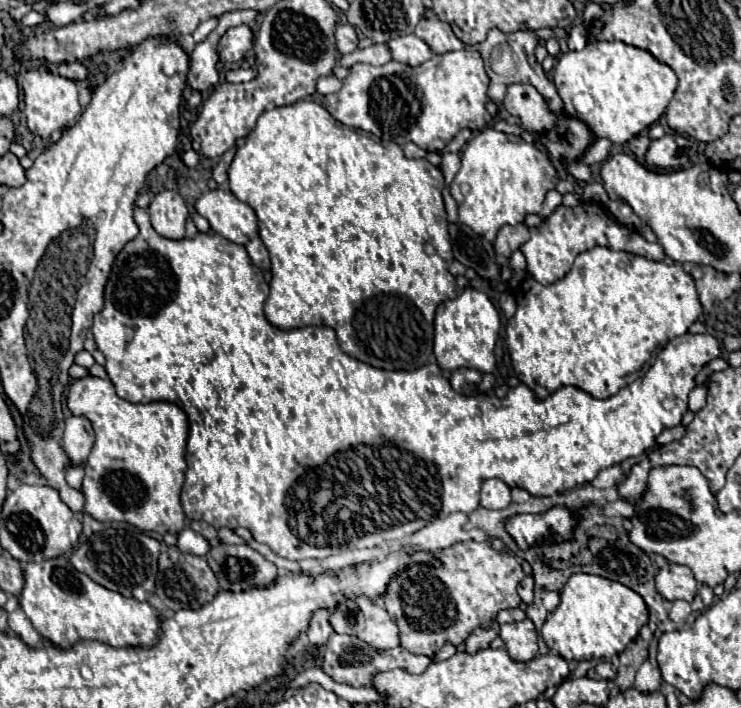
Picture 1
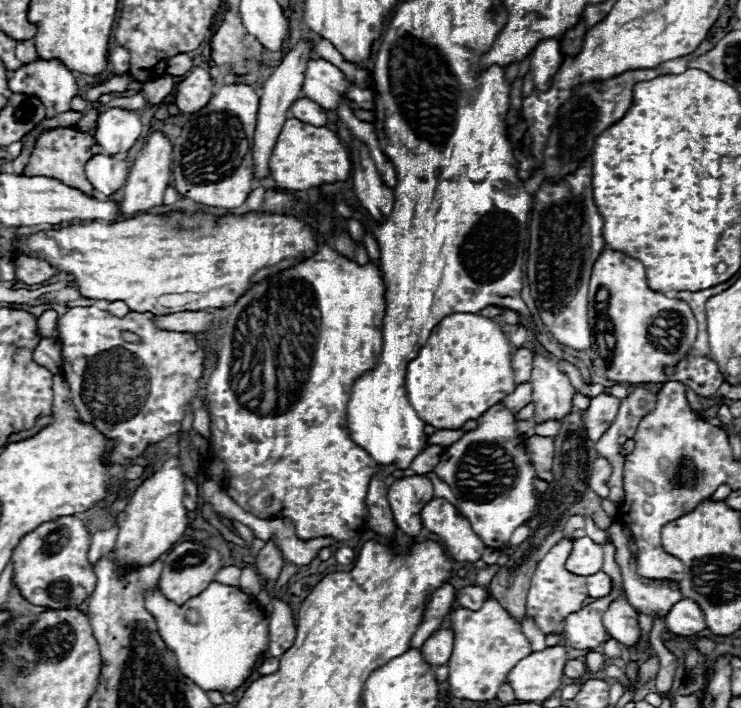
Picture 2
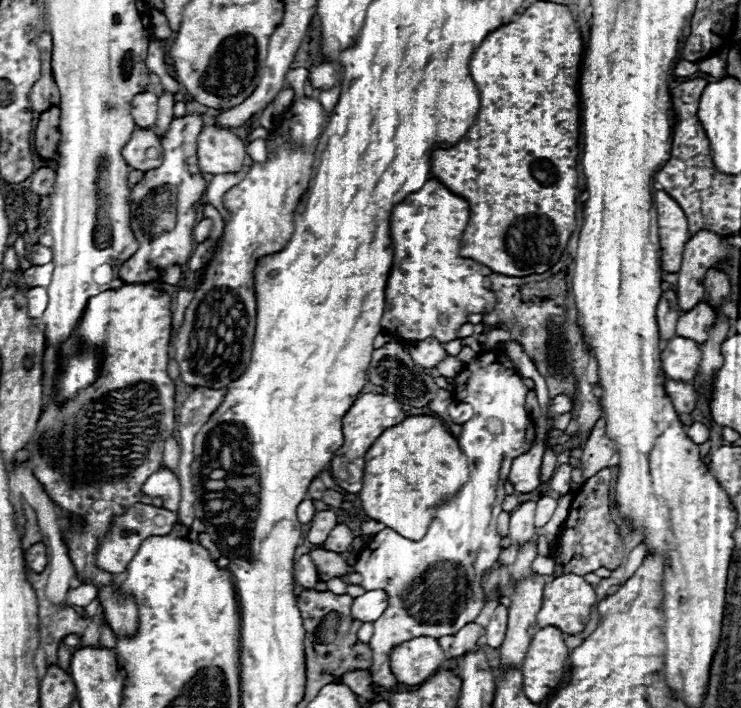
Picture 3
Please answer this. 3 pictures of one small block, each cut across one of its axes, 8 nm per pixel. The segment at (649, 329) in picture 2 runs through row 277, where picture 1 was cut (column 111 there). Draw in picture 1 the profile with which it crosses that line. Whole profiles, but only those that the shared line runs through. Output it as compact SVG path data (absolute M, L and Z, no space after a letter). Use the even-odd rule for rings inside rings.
M64 556L26 562L24 588L18 596L20 608L32 622L38 634L62 648L70 648L76 640L98 640L114 648L122 646L154 646L158 640L158 610L148 602L126 598L112 592L86 574L78 572Z

